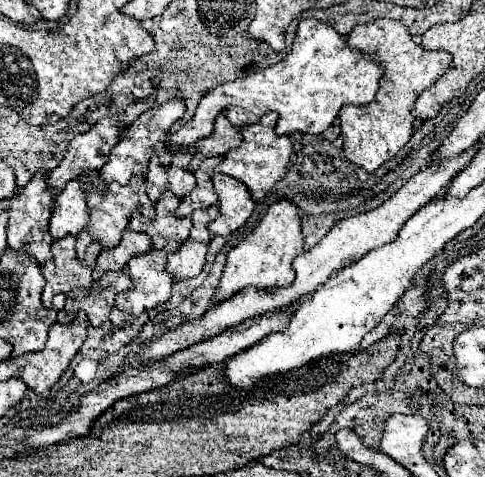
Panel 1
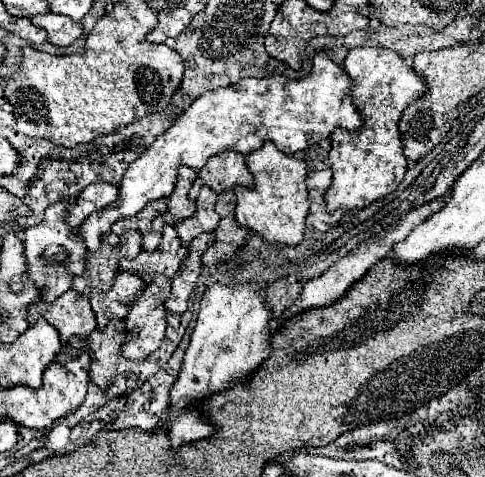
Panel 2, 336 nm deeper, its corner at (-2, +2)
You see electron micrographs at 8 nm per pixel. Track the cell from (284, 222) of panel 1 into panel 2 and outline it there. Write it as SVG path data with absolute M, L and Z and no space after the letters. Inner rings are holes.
M248 282L238 286L228 284L212 284L200 302L198 320L190 338L190 346L186 350L178 380L172 386L170 402L172 410L166 420L168 436L172 448L178 448L182 442L202 440L212 436L214 428L194 412L194 404L208 396L210 392L222 392L232 382L244 380L258 368L258 364L270 352L270 306L268 296L262 286Z

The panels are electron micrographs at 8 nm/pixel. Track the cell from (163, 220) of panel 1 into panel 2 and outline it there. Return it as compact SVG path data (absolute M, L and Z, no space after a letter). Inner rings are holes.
M164 226L164 238L160 242L160 248L156 248L154 252L146 252L142 250L134 260L122 260L120 270L130 270L136 272L138 276L144 278L144 282L150 282L154 278L154 274L164 274L168 278L172 278L176 274L176 270L180 268L182 260L188 254L188 248L182 246L182 242L176 236L176 228L174 226Z

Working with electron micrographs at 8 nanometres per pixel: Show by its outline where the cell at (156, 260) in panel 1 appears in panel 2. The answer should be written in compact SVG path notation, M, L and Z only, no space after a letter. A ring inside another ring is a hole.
M156 276L154 284L146 284L142 296L134 302L126 316L130 340L122 346L122 354L130 360L144 360L152 354L166 332L164 300L170 292L170 280Z

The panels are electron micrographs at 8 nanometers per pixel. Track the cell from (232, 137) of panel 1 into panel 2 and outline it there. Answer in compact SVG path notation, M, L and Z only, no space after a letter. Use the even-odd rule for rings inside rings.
M220 152L218 156L212 156L202 170L198 170L198 182L210 186L216 194L230 186L230 178L240 180L240 184L250 186L254 184L254 178L244 164L244 156L236 152Z

